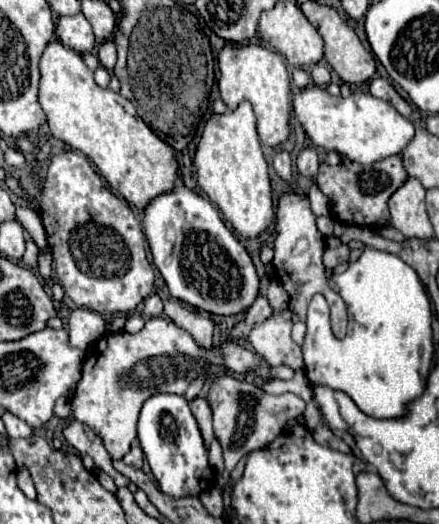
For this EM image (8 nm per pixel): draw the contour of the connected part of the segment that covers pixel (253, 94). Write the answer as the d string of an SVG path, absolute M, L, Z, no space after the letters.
M227 44L219 52L219 92L229 110L235 110L243 100L249 100L257 116L257 132L263 144L279 146L289 140L289 110L291 84L285 58L269 48L257 44Z

